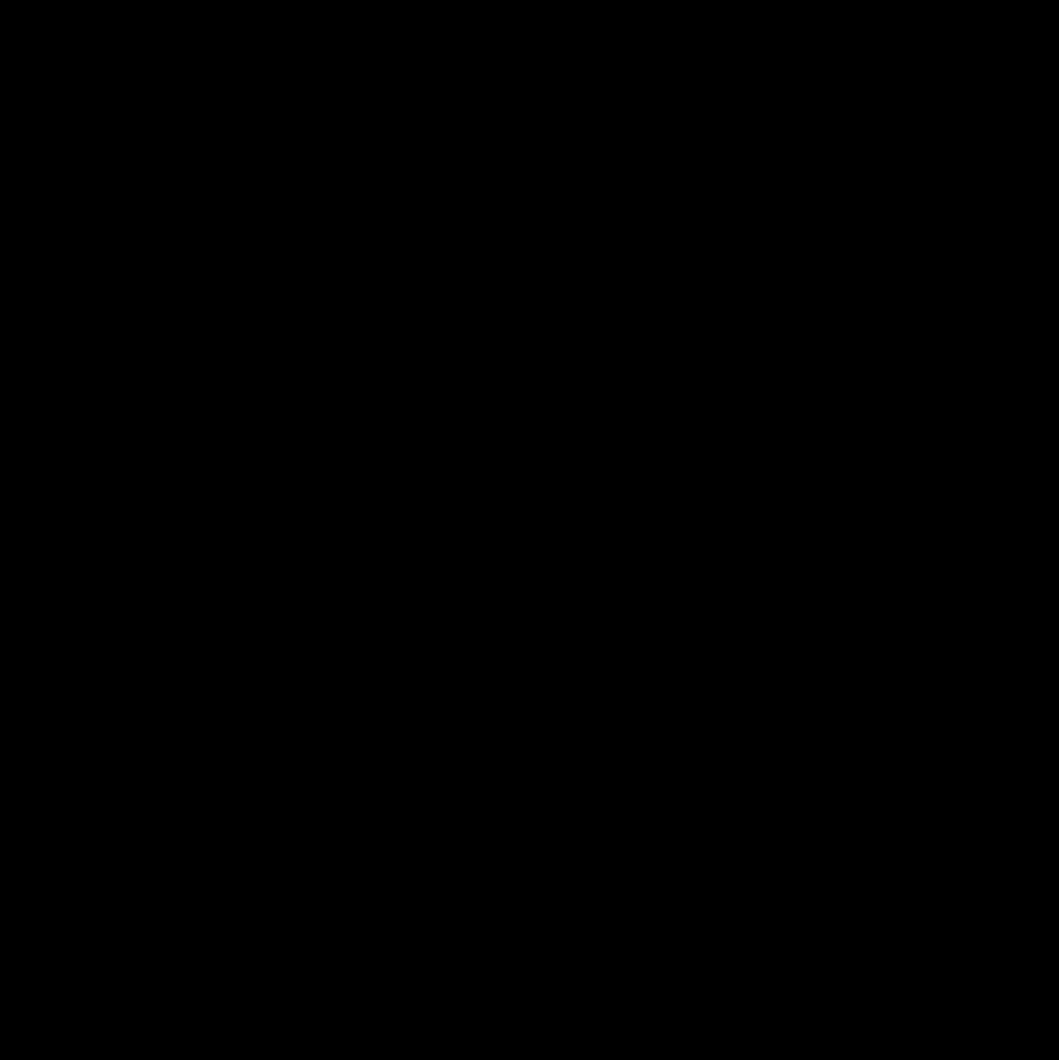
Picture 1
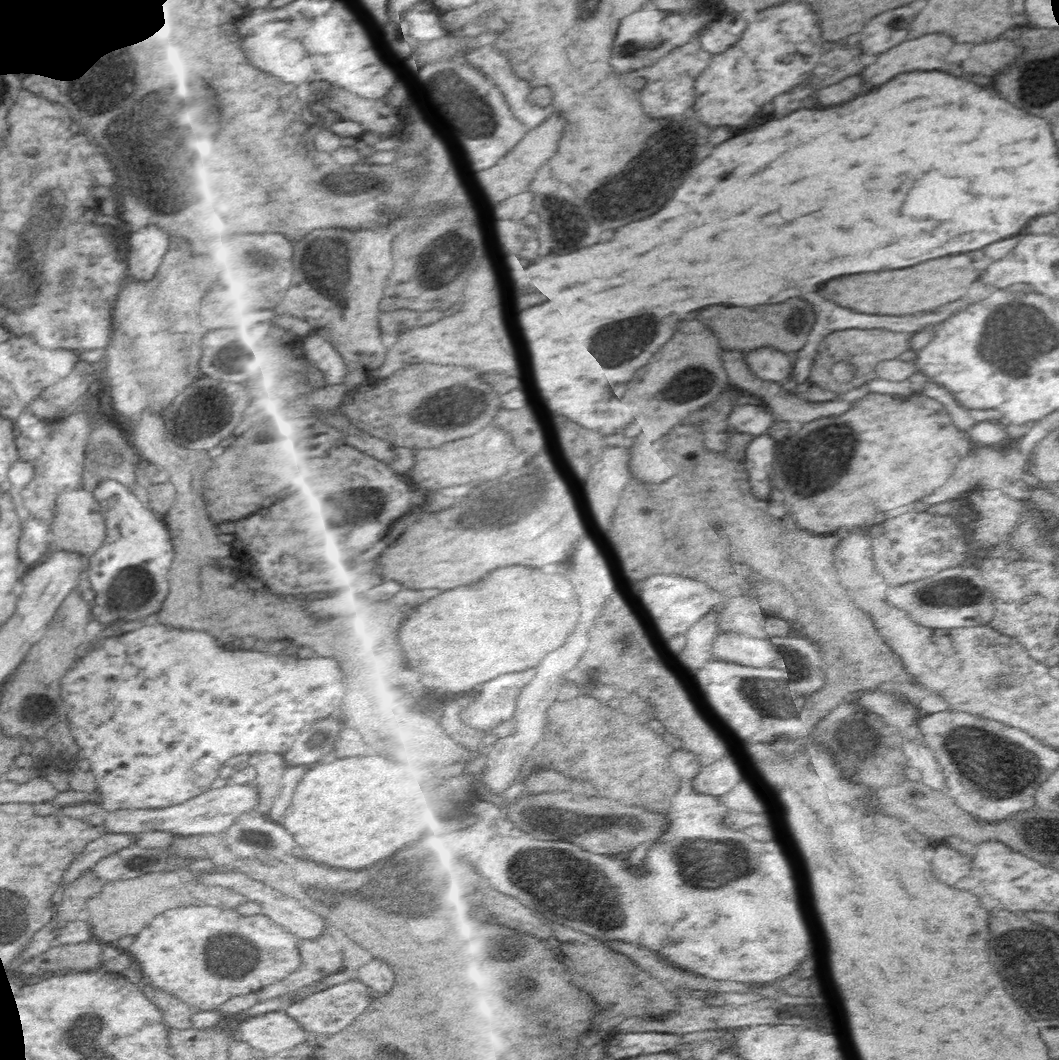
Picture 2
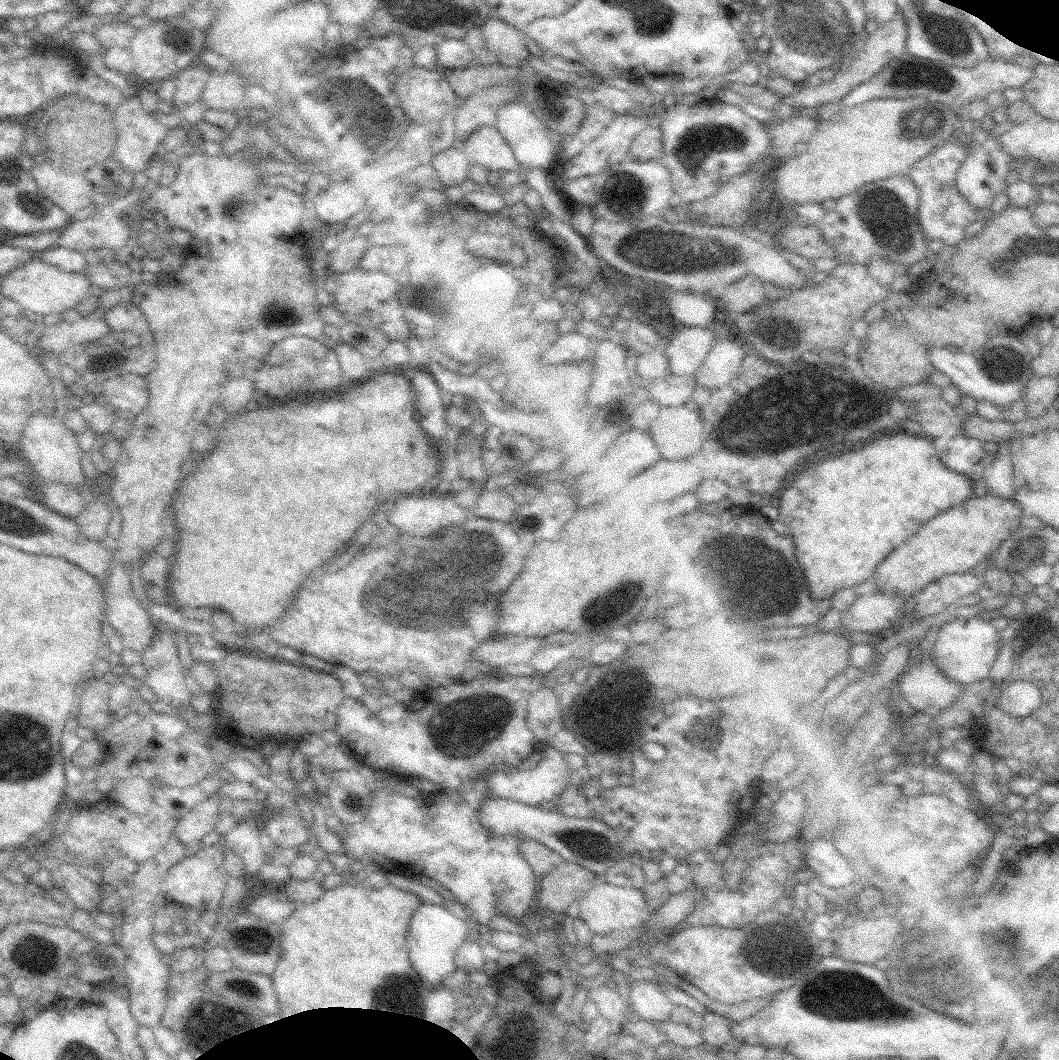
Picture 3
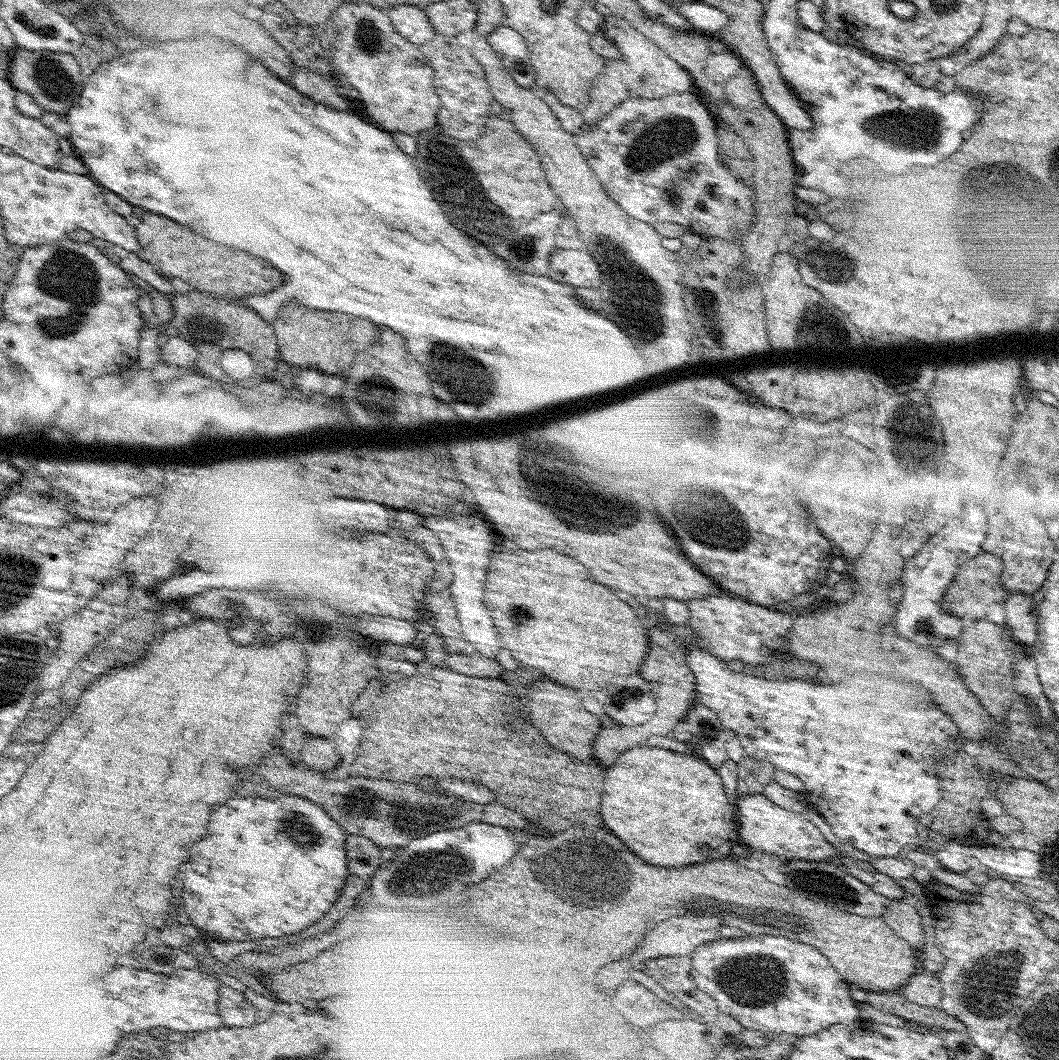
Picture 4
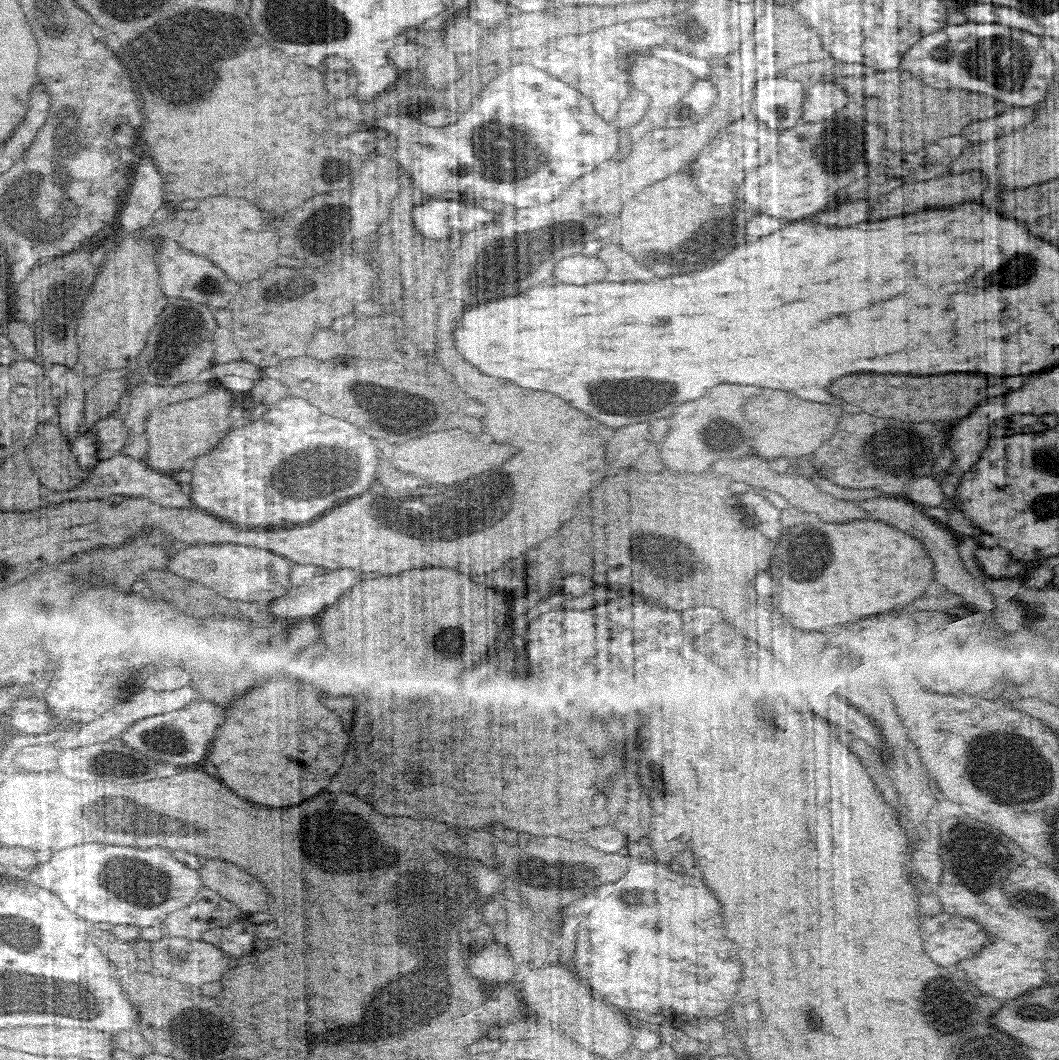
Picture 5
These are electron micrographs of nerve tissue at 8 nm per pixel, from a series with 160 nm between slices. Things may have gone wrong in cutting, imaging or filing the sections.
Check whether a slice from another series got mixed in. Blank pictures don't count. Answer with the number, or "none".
3

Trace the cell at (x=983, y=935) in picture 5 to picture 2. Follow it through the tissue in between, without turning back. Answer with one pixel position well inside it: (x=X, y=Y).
(x=949, y=865)

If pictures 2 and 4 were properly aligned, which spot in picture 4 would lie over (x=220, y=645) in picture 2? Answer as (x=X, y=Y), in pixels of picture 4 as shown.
(x=821, y=670)

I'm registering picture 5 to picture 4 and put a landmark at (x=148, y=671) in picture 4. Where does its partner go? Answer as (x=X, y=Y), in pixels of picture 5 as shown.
(x=842, y=797)

